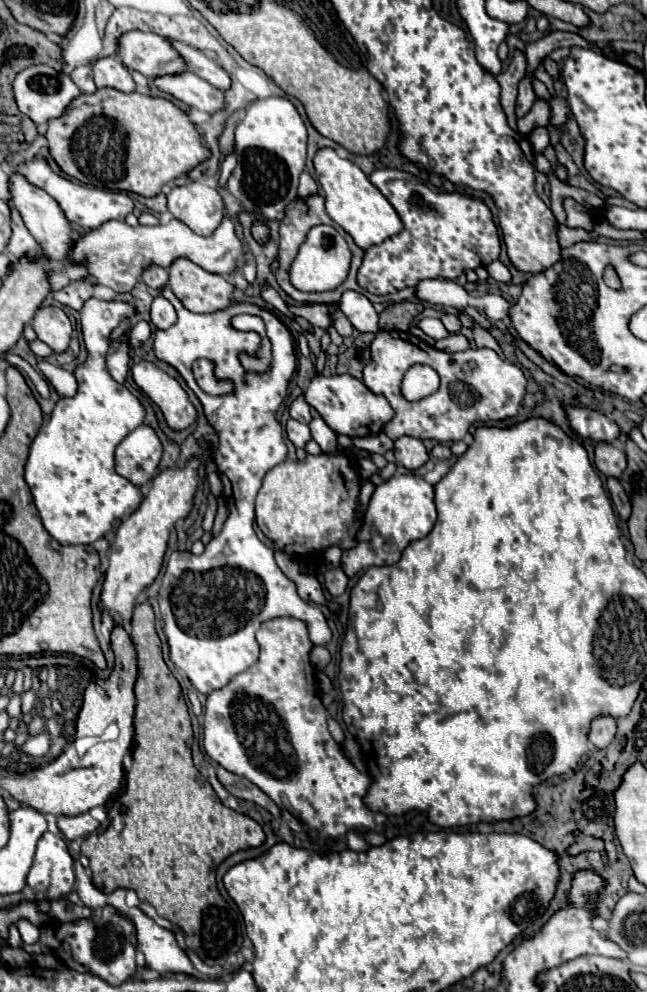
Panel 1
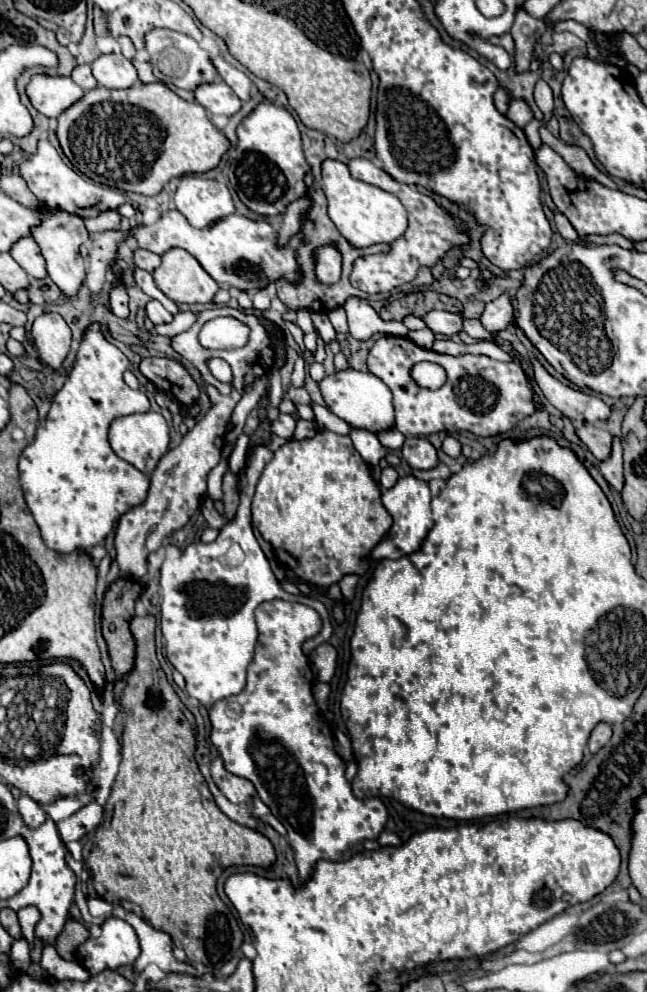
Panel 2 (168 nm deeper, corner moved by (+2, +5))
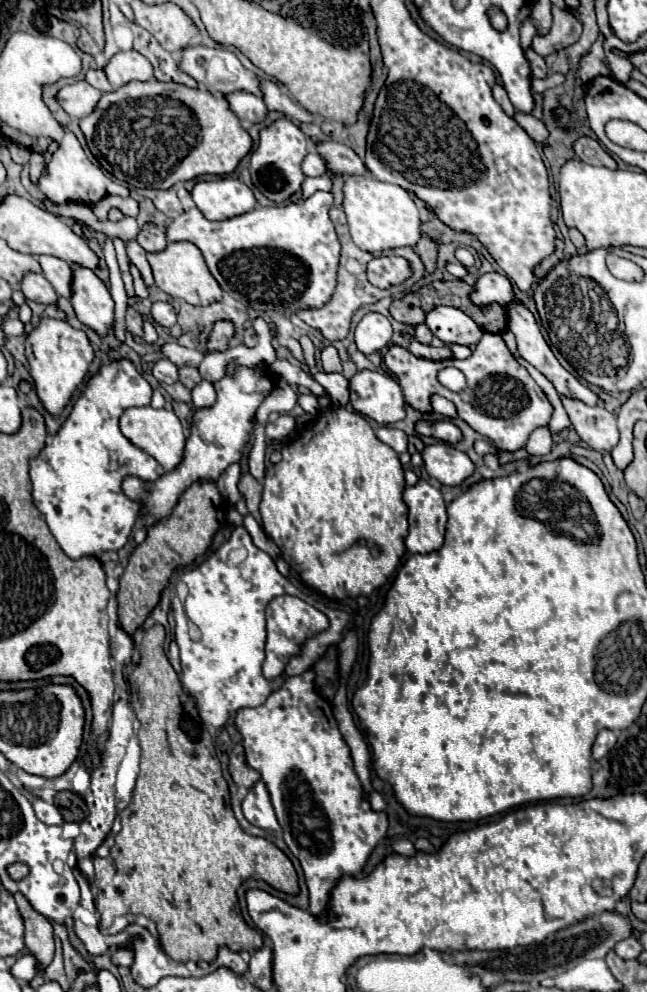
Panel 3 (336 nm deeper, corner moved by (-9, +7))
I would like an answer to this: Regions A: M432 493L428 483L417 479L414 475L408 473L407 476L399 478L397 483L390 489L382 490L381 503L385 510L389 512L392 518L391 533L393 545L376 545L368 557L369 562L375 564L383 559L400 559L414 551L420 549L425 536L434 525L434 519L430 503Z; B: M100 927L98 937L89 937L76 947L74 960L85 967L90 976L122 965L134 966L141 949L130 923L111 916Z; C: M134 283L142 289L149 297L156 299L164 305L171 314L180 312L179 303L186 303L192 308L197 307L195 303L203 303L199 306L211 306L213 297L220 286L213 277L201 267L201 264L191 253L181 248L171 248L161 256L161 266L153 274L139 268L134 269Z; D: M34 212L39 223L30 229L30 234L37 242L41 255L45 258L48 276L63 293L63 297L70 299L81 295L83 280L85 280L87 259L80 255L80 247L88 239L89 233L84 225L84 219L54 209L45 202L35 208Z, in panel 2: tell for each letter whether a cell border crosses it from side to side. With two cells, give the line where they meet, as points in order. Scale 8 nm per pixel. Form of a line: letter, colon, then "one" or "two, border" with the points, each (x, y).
A: one
B: one
C: two, border (152, 274), (154, 282), (177, 304)
D: one

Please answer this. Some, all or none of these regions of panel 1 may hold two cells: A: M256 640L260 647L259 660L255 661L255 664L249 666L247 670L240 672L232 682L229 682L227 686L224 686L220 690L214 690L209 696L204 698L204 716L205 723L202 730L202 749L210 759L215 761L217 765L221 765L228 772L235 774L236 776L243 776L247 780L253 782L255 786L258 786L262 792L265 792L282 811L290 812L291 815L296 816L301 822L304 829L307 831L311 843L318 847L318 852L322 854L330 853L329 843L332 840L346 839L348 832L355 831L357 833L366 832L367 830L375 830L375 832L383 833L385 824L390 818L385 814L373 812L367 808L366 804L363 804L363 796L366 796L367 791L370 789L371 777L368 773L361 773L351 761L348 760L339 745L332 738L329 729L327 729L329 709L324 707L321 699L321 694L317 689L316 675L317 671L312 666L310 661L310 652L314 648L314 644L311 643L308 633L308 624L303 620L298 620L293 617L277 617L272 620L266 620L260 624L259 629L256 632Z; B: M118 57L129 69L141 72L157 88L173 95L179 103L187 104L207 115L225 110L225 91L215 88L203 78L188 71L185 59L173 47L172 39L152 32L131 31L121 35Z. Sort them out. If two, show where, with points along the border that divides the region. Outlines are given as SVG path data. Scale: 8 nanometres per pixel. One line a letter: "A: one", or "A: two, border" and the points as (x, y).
A: one
B: two, border (188, 71), (183, 71), (177, 75), (161, 75), (154, 77), (150, 81)

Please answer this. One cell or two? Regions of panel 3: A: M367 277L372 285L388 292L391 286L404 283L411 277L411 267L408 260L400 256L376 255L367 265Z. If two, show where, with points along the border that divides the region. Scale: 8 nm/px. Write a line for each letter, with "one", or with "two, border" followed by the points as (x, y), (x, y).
A: one

